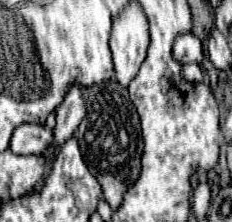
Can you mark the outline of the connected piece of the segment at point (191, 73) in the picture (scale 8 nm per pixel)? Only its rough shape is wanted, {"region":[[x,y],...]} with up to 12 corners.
{"region":[[186,64],[182,74],[186,80],[200,82],[204,72],[198,64]]}

